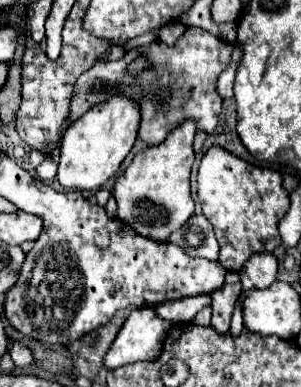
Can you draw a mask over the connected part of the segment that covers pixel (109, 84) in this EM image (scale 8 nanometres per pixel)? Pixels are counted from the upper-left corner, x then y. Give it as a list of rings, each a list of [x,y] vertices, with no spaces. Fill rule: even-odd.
[[[187,28],[187,32],[177,40],[175,46],[167,46],[163,42],[151,42],[149,46],[129,50],[121,60],[95,64],[91,70],[79,76],[73,90],[71,114],[69,122],[83,116],[89,108],[97,102],[105,102],[111,96],[127,96],[135,100],[141,110],[141,126],[139,138],[145,140],[149,146],[161,144],[171,130],[183,124],[187,118],[197,122],[197,130],[211,134],[217,126],[221,114],[221,96],[217,94],[217,76],[227,68],[231,60],[233,44],[201,30],[201,28]],[[135,58],[145,58],[151,66],[141,74],[133,76],[127,72],[129,64]]]

